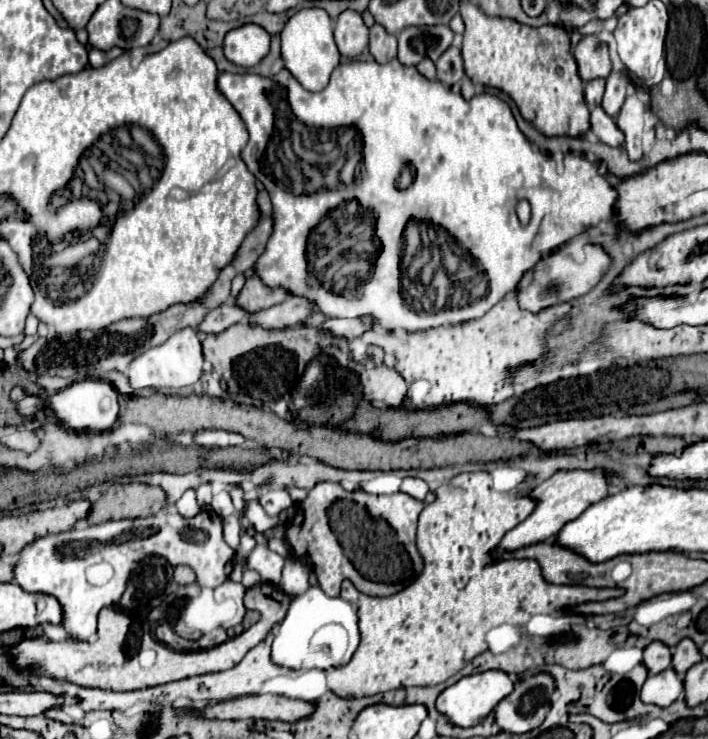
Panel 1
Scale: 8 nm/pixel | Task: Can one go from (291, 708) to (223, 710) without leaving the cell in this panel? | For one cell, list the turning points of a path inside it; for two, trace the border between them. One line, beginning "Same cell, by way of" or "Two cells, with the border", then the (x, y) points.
Same cell, by way of (257, 707)

